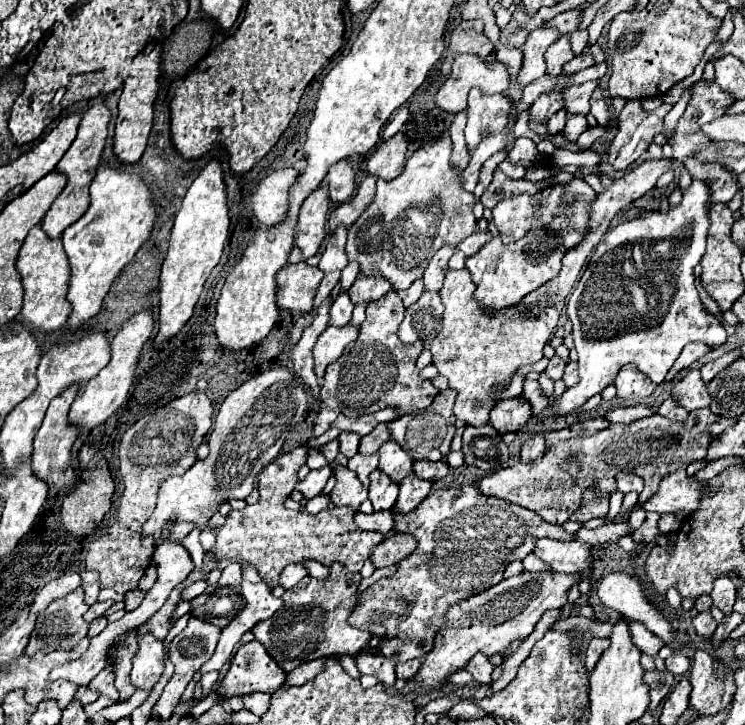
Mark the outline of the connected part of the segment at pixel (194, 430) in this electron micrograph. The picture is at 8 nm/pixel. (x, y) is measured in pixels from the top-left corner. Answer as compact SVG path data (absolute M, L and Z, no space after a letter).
M193 391L177 397L155 413L141 417L123 433L119 443L119 471L125 483L121 505L107 533L97 537L99 549L95 549L95 541L91 541L89 553L85 557L85 567L101 575L101 587L111 587L121 595L137 587L155 550L151 537L150 542L141 537L141 527L155 509L155 493L159 481L167 479L169 475L183 475L187 469L193 467L193 463L197 461L197 447L203 443L205 433L211 429L211 423L211 399L203 391Z

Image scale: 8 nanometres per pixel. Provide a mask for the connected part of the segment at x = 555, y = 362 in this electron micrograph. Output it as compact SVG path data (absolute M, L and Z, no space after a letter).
M553 357L553 359L549 361L547 369L545 369L545 375L551 377L551 379L561 379L565 365L567 365L567 361L563 361L563 359L559 359L559 357Z

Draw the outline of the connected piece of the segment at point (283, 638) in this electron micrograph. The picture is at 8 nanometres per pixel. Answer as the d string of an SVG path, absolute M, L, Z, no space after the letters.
M335 561L329 565L327 579L315 579L305 575L295 587L283 593L283 611L277 611L273 617L259 621L251 633L271 657L289 673L291 669L323 655L355 655L365 649L371 641L367 631L361 631L349 625L347 617L357 601L357 591L361 583L361 573L351 573L345 565Z

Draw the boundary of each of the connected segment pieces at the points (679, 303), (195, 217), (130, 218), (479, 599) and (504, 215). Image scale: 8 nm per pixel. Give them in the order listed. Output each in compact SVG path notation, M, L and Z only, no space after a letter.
M693 181L677 207L669 207L667 213L653 211L647 217L621 221L611 227L603 241L593 249L589 263L567 301L567 317L573 323L571 335L579 353L579 383L567 387L565 393L555 397L555 401L551 403L551 409L559 417L577 411L587 399L611 385L617 371L625 363L635 363L639 371L643 371L649 379L661 383L687 343L701 341L717 349L727 341L727 331L713 315L707 315L703 311L699 293L693 285L693 267L705 253L705 237L709 225L707 205L707 185L703 181Z
M217 159L209 161L197 179L187 189L181 209L175 215L171 229L169 251L161 267L159 277L159 333L153 339L153 347L159 349L167 339L179 333L179 329L191 319L195 303L203 291L203 285L211 269L219 263L223 247L229 237L229 215L227 215L227 191L223 183L223 169Z
M101 165L91 181L89 191L91 201L87 211L61 235L71 267L67 301L71 303L73 311L67 319L69 329L79 329L83 323L99 313L111 283L115 281L119 271L135 257L137 249L149 239L155 221L151 193L137 175Z
M523 571L515 577L503 579L491 589L453 605L447 611L447 621L437 633L435 647L427 653L417 677L413 677L415 685L403 689L415 693L427 693L435 687L441 687L447 677L467 665L475 651L483 651L485 655L501 653L511 641L527 637L541 615L549 609L561 609L567 603L567 591L579 583L579 575L555 573L555 571Z
M575 175L569 183L551 185L549 189L545 187L537 195L517 195L513 199L501 201L499 203L499 207L503 207L501 211L495 211L493 207L493 225L499 229L501 241L507 245L519 241L531 229L549 229L555 231L555 235L559 235L565 251L569 251L575 245L579 245L585 233L589 231L589 213L591 213L591 203L595 199L597 193L593 191L593 187L587 185L579 175Z

